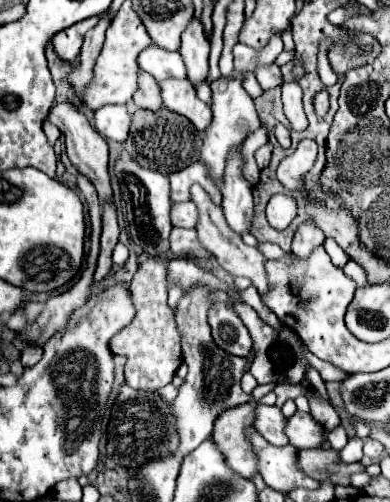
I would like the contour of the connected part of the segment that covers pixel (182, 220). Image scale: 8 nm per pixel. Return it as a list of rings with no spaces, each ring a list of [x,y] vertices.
[[[192,201],[172,203],[170,217],[172,217],[174,227],[194,227],[196,219],[198,219],[198,211],[196,211],[196,205]]]

